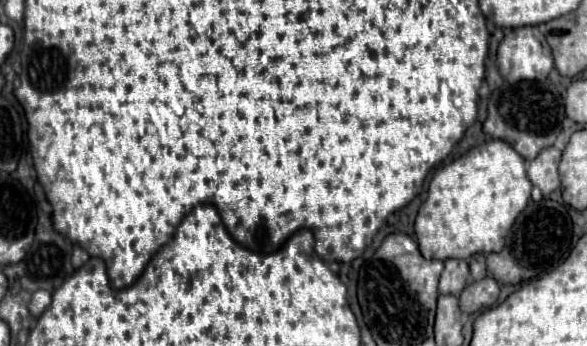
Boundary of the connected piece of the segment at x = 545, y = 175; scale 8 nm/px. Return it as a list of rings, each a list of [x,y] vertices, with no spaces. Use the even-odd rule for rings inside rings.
[[[548,147],[538,153],[536,159],[530,161],[528,165],[528,179],[532,185],[536,185],[544,197],[548,197],[554,189],[560,187],[558,179],[558,161],[560,161],[562,151],[556,147]]]

